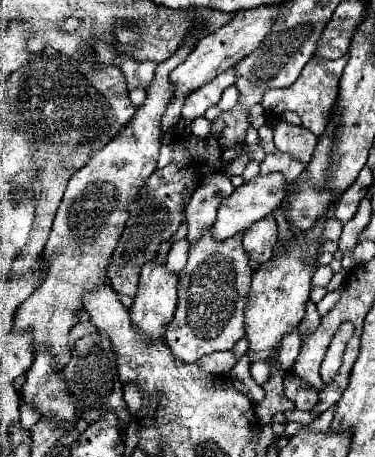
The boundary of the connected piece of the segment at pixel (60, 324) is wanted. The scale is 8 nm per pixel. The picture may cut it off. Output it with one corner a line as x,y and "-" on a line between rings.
190,30
186,42
168,60
156,66
152,84
146,88
146,100
138,106
132,120
114,136
106,146
90,156
90,162
76,170
68,182
62,204
54,218
50,238
42,252
42,264
46,268
46,278
42,286
32,292
32,296
20,304
16,310
16,330
32,330
34,346
46,344
56,356
56,366
62,370
70,360
68,332
78,322
74,314
82,308
84,290
92,290
100,278
106,276
108,258
116,248
116,242
124,230
130,216
128,206
136,198
138,190
144,186
148,176
156,170
160,138
162,138
162,114
166,112
172,96
174,84
170,72
186,60
194,50
196,30

